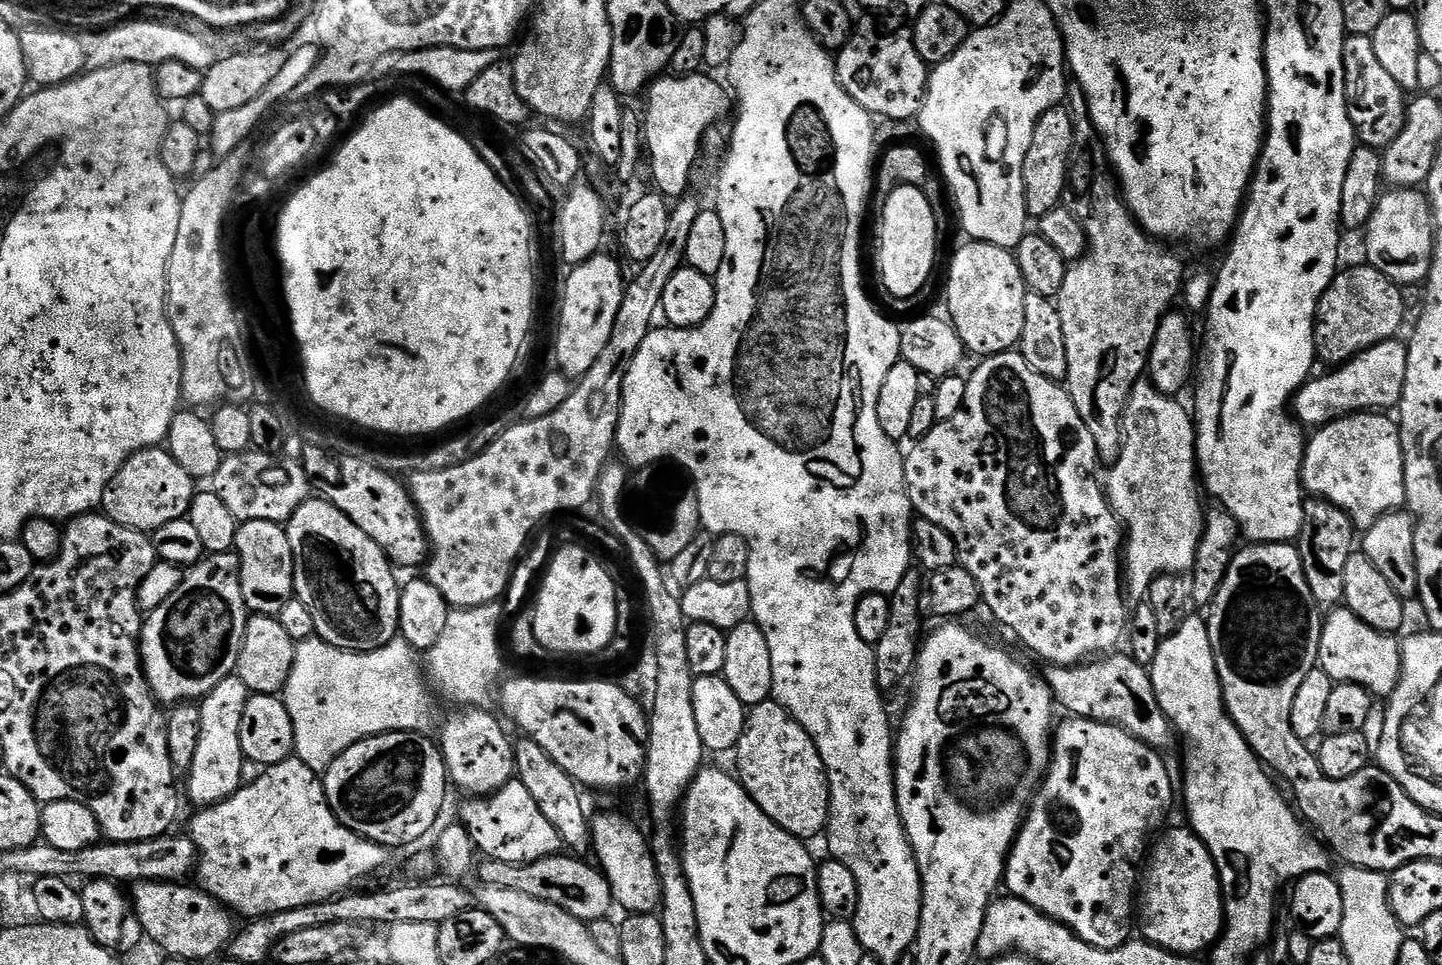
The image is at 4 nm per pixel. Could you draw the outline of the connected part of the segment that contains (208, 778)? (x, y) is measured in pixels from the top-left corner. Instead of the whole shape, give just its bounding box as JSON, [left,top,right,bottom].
[186,674,249,808]

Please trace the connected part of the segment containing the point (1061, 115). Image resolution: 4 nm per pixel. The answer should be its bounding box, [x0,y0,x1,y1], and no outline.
[1022,106,1076,218]

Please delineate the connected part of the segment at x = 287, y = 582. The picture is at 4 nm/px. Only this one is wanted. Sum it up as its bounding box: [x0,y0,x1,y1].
[234,520,294,617]

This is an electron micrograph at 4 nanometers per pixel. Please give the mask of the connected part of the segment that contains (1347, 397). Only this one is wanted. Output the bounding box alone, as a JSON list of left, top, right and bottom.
[1294,339,1408,430]

